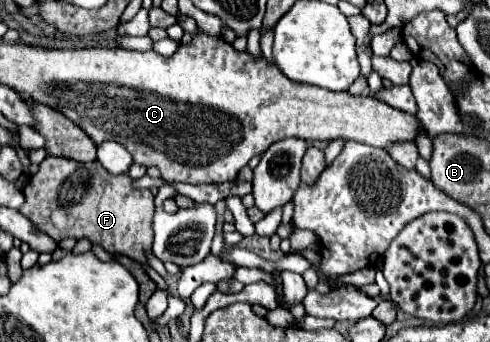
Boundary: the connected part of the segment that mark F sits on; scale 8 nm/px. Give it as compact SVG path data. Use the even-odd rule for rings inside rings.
M47 155L37 175L29 177L23 193L27 201L19 211L53 241L87 237L91 243L103 245L109 253L121 253L145 263L145 251L151 251L153 243L151 221L155 197L149 189L135 189L129 175L107 173L99 161L79 163Z

